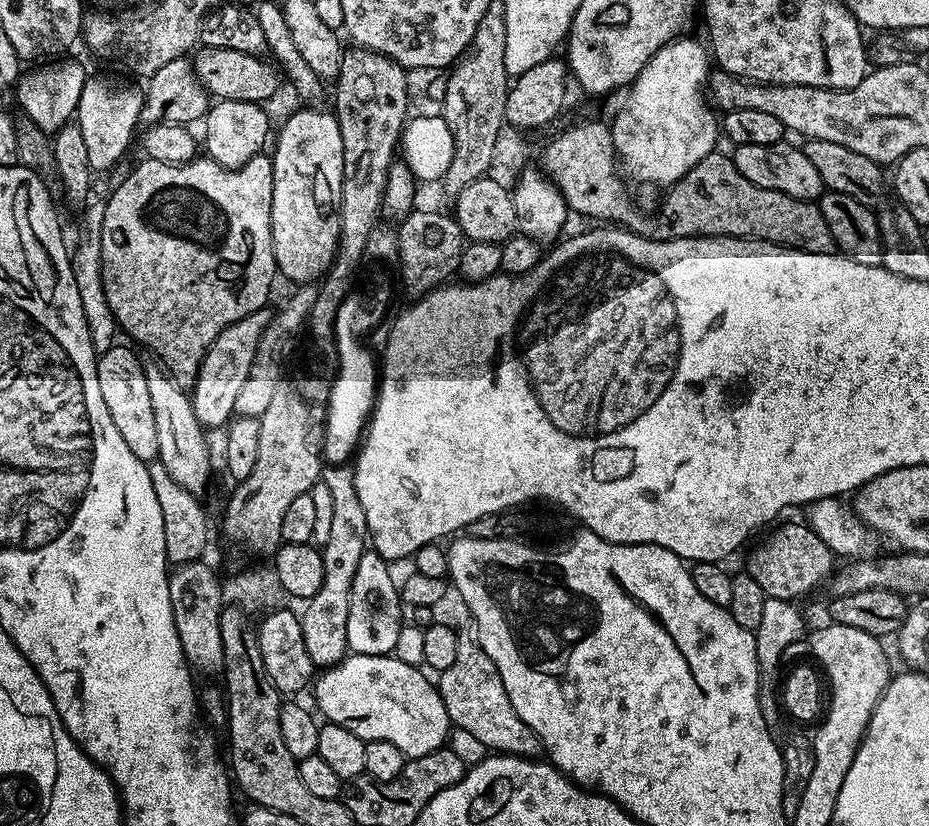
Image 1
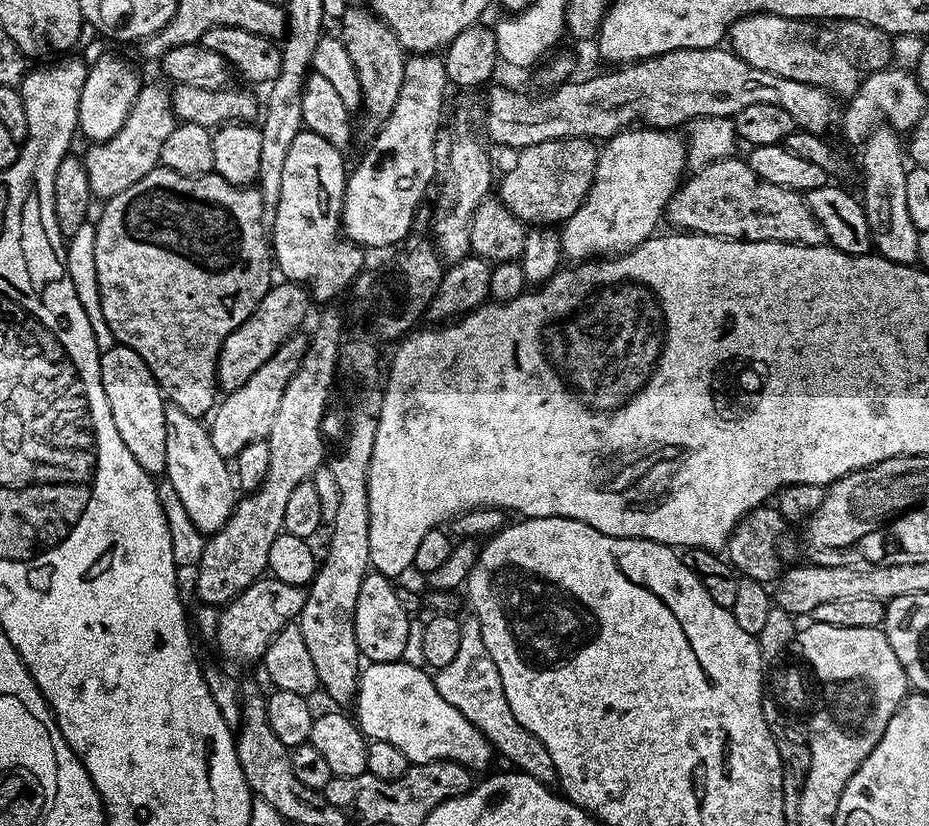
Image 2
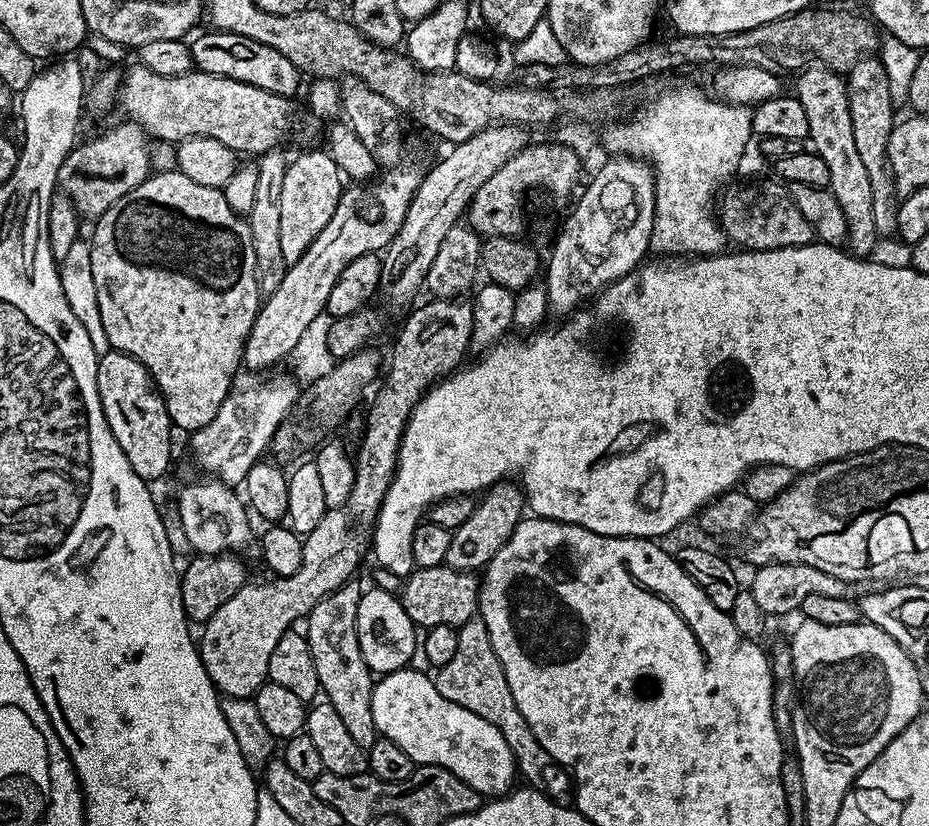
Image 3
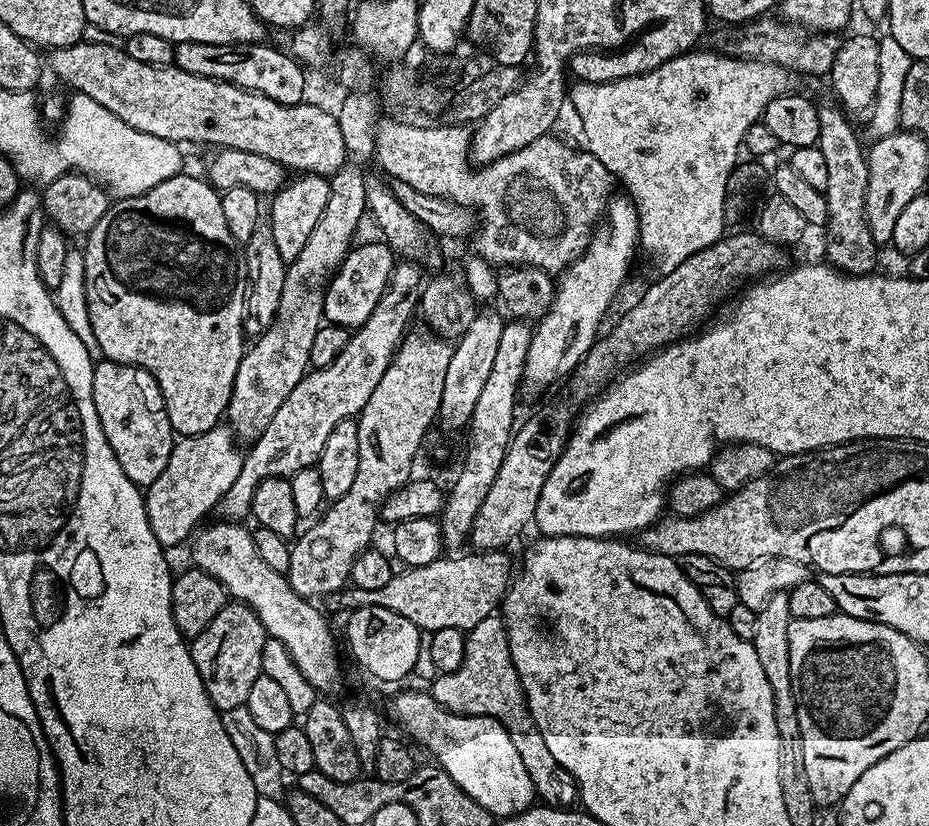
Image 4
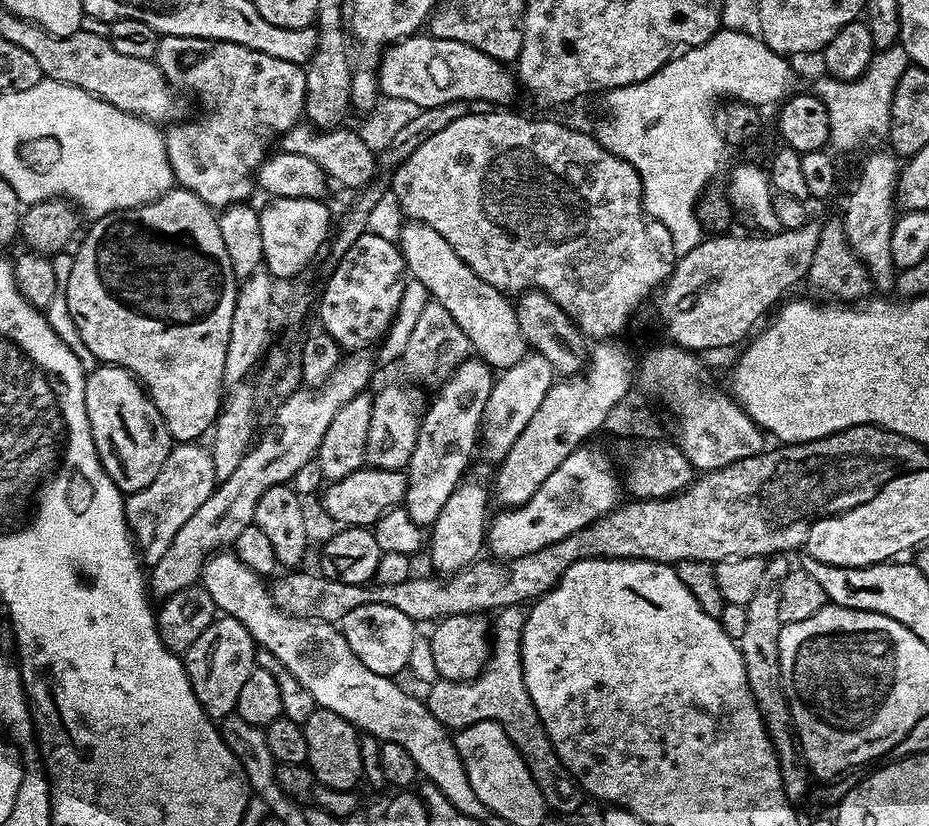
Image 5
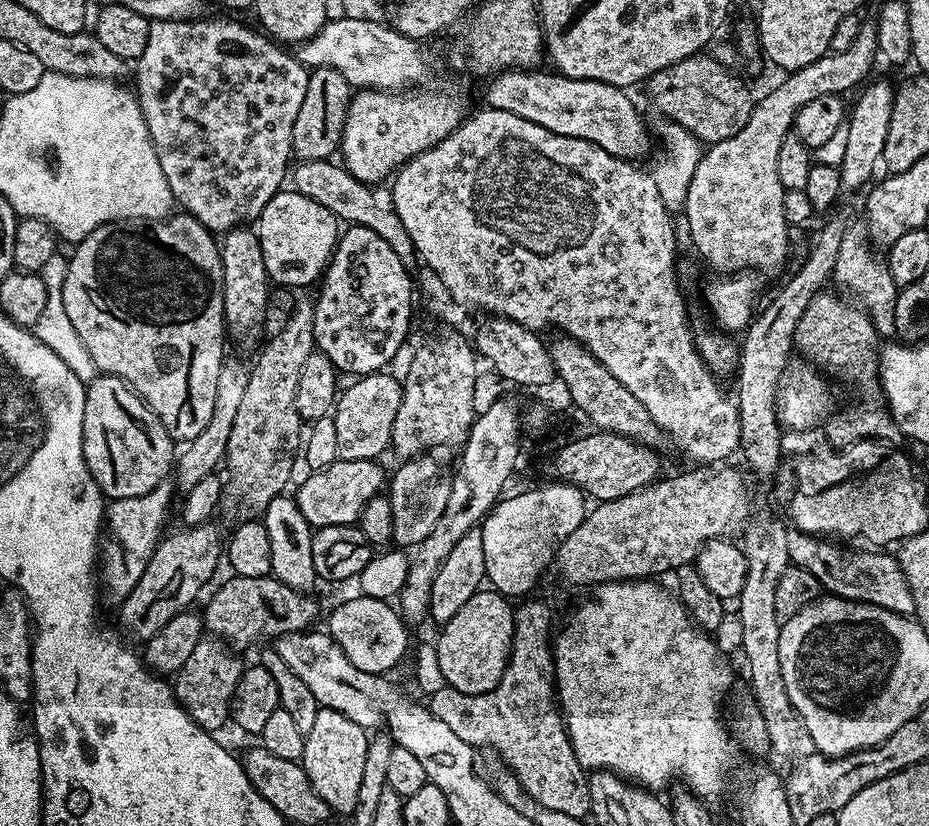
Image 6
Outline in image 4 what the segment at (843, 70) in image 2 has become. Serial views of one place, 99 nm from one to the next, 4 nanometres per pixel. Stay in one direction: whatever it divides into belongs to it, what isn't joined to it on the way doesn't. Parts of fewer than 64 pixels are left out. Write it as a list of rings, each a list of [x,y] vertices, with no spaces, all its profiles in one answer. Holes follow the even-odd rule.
[[[835,103],[818,107],[818,147],[826,161],[827,181],[824,197],[828,223],[822,229],[824,235],[823,259],[832,267],[850,276],[870,276],[877,271],[878,245],[870,234],[866,222],[866,182],[868,181],[868,158],[865,145],[860,145],[852,129],[849,115]]]

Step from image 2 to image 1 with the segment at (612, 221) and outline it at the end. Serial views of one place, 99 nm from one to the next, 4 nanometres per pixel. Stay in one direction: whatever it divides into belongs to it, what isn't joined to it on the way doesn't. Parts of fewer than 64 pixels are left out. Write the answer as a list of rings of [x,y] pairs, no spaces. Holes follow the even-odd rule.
[[[674,38],[642,66],[627,89],[620,113],[610,120],[618,164],[629,181],[677,184],[717,147],[718,116],[706,99],[710,52],[698,41],[684,39]]]

